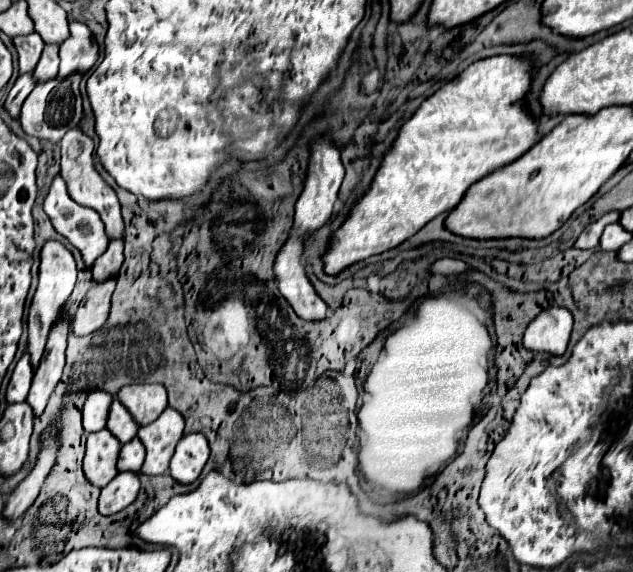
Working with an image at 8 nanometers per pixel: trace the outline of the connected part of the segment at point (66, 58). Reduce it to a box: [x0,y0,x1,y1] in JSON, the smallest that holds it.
[59,22,99,78]

